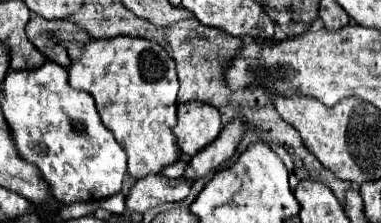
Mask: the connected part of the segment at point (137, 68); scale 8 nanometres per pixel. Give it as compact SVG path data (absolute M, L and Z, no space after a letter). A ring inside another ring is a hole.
M126 36L90 40L84 44L80 64L70 64L68 74L72 88L92 94L104 126L122 148L126 146L132 178L160 174L166 166L178 162L180 150L172 134L177 123L178 77L174 60L158 42Z

